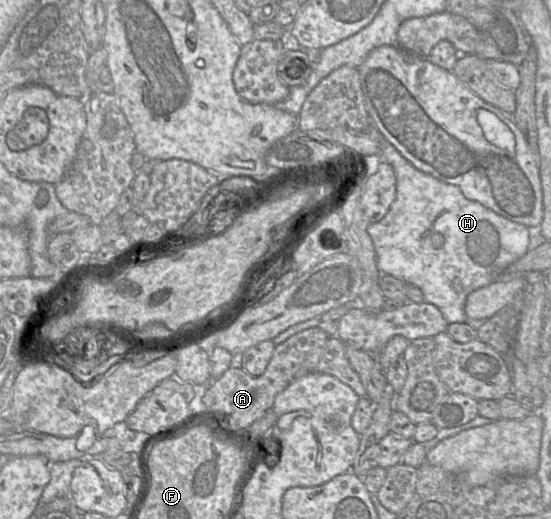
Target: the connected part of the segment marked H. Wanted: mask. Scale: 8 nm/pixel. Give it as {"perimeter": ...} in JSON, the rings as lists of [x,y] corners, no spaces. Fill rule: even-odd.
{"perimeter":[[[371,117],[370,126],[360,132],[367,133],[376,142],[381,159],[393,167],[396,175],[396,197],[389,211],[383,219],[370,223],[367,228],[379,271],[417,286],[423,293],[424,302],[435,305],[448,324],[466,323],[477,331],[486,320],[467,317],[464,311],[467,296],[495,281],[529,250],[530,229],[496,214],[479,202],[466,199],[458,186],[442,182],[415,168],[377,130]]]}

